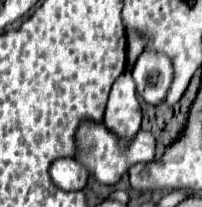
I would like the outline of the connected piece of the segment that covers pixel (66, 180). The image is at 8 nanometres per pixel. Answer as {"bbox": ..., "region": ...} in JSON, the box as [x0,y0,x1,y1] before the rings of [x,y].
{"bbox":[49,158,87,190],"region":[[[59,158],[49,168],[51,180],[61,190],[81,190],[87,182],[87,170],[73,158]]]}

